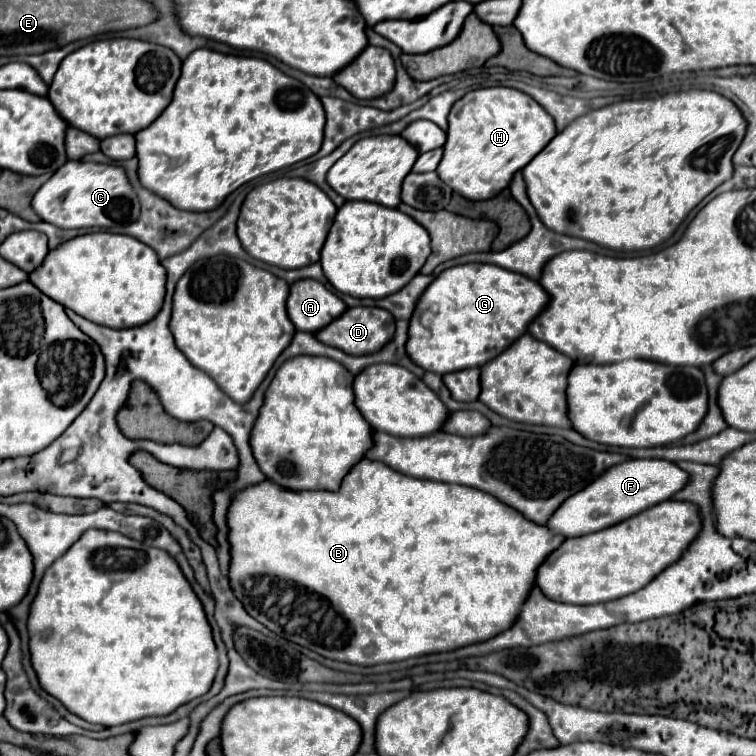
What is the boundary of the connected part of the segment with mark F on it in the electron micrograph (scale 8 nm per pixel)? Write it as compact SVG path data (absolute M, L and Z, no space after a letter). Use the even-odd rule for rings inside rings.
M663 459L623 461L607 469L607 473L603 473L603 477L597 477L591 485L587 485L587 489L581 489L579 493L575 493L575 497L563 501L563 505L559 505L559 509L547 521L547 527L563 537L579 537L601 531L641 513L651 505L671 499L671 495L683 487L683 481L687 481L687 473L683 473L675 463Z

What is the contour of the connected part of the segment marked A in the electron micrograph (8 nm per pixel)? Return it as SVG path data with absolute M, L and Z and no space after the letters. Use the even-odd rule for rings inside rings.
M301 279L291 285L287 315L299 331L315 333L345 311L345 303L315 279Z

